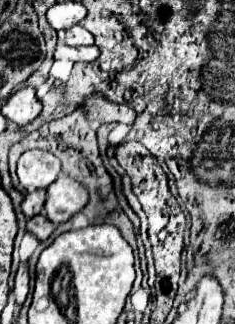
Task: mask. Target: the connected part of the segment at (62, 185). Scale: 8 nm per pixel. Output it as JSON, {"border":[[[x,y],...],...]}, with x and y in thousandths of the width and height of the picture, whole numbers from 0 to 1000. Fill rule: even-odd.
{"border":[[[260,537],[209,580],[200,580],[200,623],[191,654],[226,691],[285,685],[311,660],[345,654],[379,623],[379,593],[345,562],[311,556],[302,543]]]}

